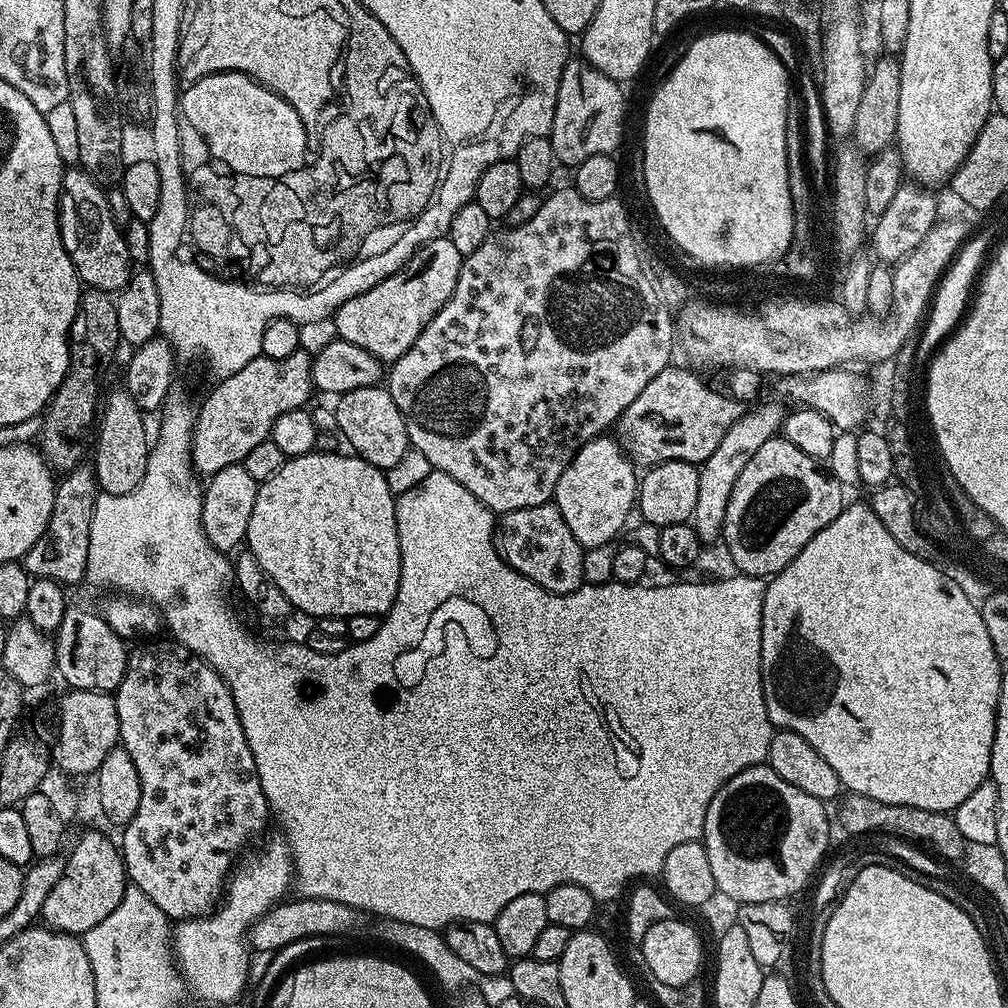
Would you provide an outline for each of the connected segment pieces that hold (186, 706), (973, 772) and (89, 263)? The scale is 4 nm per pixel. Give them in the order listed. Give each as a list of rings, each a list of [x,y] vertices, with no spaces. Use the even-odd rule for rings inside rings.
[[[175,639],[160,640],[157,644],[140,644],[133,647],[128,653],[128,669],[117,686],[114,699],[116,701],[116,713],[118,714],[118,726],[120,727],[119,743],[134,758],[134,770],[138,770],[138,778],[142,786],[142,798],[138,798],[138,810],[130,823],[123,825],[124,841],[119,841],[118,847],[124,857],[124,870],[127,879],[158,910],[162,910],[173,921],[188,920],[192,916],[205,915],[217,903],[218,897],[226,887],[226,881],[241,855],[244,843],[263,826],[270,818],[268,800],[264,797],[264,791],[258,778],[258,770],[254,766],[254,754],[246,742],[246,734],[242,730],[242,722],[238,718],[238,710],[234,706],[234,698],[226,686],[226,682],[213,668],[195,656],[186,646],[177,644]]]
[[[849,503],[840,511],[838,518],[834,518],[834,522],[830,522],[830,526],[818,530],[818,534],[814,534],[814,538],[810,538],[810,542],[806,542],[806,546],[802,546],[802,550],[798,554],[798,558],[794,558],[794,562],[787,564],[777,576],[773,576],[767,581],[764,590],[764,605],[762,606],[762,614],[760,615],[762,618],[760,673],[762,674],[762,690],[766,698],[766,714],[770,718],[773,729],[793,732],[802,738],[806,738],[806,742],[810,742],[810,746],[814,746],[814,750],[818,750],[818,754],[822,754],[822,758],[826,758],[826,763],[834,770],[834,774],[838,774],[841,785],[849,793],[865,796],[866,798],[874,798],[883,804],[914,806],[918,810],[934,810],[935,812],[946,812],[949,814],[955,813],[956,808],[962,806],[962,802],[966,802],[966,798],[970,798],[970,794],[974,790],[978,790],[978,786],[984,780],[989,779],[992,771],[992,747],[994,746],[994,730],[996,729],[996,707],[998,706],[998,698],[1000,697],[1000,678],[1002,675],[1002,669],[1000,669],[1002,668],[1002,662],[994,650],[994,642],[990,642],[990,634],[986,630],[986,622],[982,618],[977,601],[972,601],[967,594],[968,592],[959,584],[956,584],[952,578],[949,578],[947,575],[938,574],[936,565],[915,557],[914,554],[910,554],[910,550],[902,547],[890,535],[890,530],[886,530],[886,526],[882,526],[882,522],[878,522],[878,514],[874,514],[874,510],[867,503]]]
[[[68,166],[60,184],[60,215],[76,216],[76,241],[71,241],[72,264],[80,275],[81,285],[117,293],[128,285],[134,271],[134,262],[126,250],[121,225],[110,214],[108,193],[89,172],[79,166]]]

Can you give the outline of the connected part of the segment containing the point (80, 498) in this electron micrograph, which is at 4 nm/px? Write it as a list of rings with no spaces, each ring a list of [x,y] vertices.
[[[91,467],[75,468],[57,483],[54,510],[50,510],[50,522],[42,538],[34,542],[34,546],[24,555],[22,561],[29,577],[53,580],[65,586],[85,579],[90,554],[90,518],[97,495],[96,474]]]

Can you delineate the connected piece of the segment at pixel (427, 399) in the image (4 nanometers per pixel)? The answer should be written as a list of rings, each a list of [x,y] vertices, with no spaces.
[[[575,190],[556,192],[552,197],[549,195],[538,214],[525,224],[505,227],[505,232],[493,231],[484,239],[482,246],[474,250],[474,254],[463,257],[454,294],[450,294],[446,306],[434,314],[414,346],[410,346],[402,358],[395,360],[387,373],[386,387],[404,415],[409,445],[426,454],[435,471],[450,474],[450,478],[462,482],[462,486],[466,486],[466,490],[470,490],[470,494],[474,494],[474,498],[481,500],[494,514],[549,503],[562,470],[572,461],[576,451],[587,440],[607,433],[608,427],[619,421],[630,402],[646,390],[646,382],[669,367],[672,344],[674,348],[674,316],[642,274],[630,228],[630,218],[620,198],[587,200]]]

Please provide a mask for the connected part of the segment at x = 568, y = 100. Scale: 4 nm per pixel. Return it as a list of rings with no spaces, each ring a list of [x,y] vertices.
[[[583,58],[569,59],[562,70],[562,82],[558,86],[558,102],[554,106],[554,122],[550,139],[557,161],[561,165],[575,166],[586,162],[586,158],[607,156],[615,153],[616,147],[624,140],[624,115],[628,112],[628,104],[624,101],[624,92],[619,83],[610,79],[602,70],[588,63]]]

